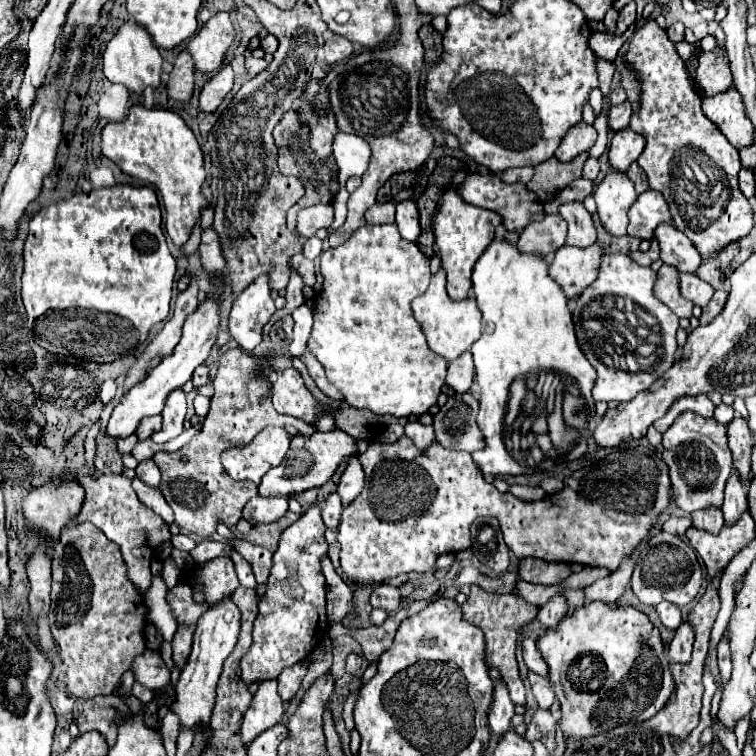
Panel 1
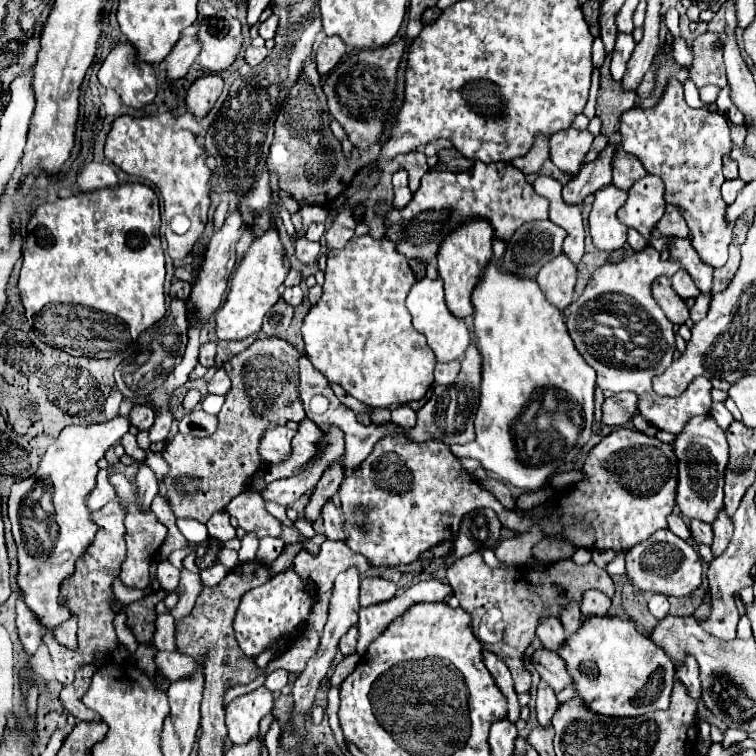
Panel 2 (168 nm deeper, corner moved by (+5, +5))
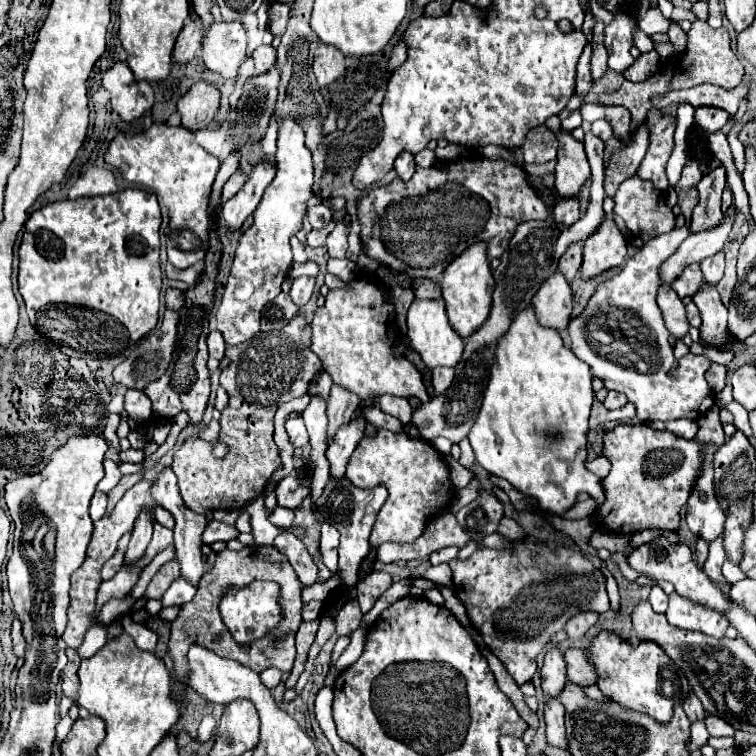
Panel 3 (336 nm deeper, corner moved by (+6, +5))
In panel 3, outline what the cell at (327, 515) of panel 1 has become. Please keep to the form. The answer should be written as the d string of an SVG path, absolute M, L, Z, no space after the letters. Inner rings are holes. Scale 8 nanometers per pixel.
M325 524L321 526L321 558L323 564L331 570L337 572L337 546L339 546L339 532L337 528L333 528L333 524Z

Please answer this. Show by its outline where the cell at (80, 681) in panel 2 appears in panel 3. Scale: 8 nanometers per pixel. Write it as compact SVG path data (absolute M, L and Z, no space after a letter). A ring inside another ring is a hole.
M69 648L67 650L67 666L63 668L63 674L61 674L61 686L63 686L63 694L65 696L77 696L77 688L79 688L79 678L77 678L77 670L79 670L79 664L81 664L81 656L77 654L77 650Z

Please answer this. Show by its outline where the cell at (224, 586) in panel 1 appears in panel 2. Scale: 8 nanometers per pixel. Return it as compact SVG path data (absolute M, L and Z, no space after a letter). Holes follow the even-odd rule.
M222 548L220 550L220 562L224 564L226 572L232 572L238 566L238 552L236 550L228 550L228 548Z

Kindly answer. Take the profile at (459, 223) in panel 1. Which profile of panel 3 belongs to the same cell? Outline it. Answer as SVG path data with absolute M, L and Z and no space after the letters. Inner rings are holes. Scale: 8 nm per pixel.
M473 244L473 248L465 250L461 256L457 256L449 268L443 272L441 280L441 290L443 290L443 300L447 306L447 316L453 326L453 330L467 338L471 332L475 332L489 316L491 310L491 294L493 294L495 282L491 276L489 260L485 256L485 244Z

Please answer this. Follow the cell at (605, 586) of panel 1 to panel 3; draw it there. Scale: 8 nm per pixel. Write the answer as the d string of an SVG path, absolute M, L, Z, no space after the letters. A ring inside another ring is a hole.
M581 612L577 616L573 616L573 620L569 620L565 624L565 632L567 632L567 638L569 640L579 640L587 634L587 630L591 626L595 626L599 614L597 612Z

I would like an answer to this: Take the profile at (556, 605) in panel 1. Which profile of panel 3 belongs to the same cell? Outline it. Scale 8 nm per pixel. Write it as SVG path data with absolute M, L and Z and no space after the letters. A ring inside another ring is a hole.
M551 648L545 656L545 664L541 668L541 688L547 696L557 698L565 684L567 684L567 676L565 676L565 660L563 654L559 652L559 648Z

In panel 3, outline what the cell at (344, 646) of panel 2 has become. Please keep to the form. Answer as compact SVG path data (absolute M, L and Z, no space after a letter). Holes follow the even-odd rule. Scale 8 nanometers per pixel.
M351 600L351 602L345 602L337 616L335 616L335 626L337 626L337 634L343 636L343 634L351 634L359 628L361 624L361 618L363 614L359 612L359 602L357 600Z

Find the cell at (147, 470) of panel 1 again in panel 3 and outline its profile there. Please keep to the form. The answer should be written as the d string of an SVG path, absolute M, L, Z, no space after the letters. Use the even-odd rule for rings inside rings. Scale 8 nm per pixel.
M145 508L145 512L141 512L141 516L137 518L137 524L133 528L131 542L129 542L129 548L125 552L125 564L133 564L133 562L137 562L137 560L143 558L145 548L147 548L147 544L151 540L151 532L153 532L151 510Z

